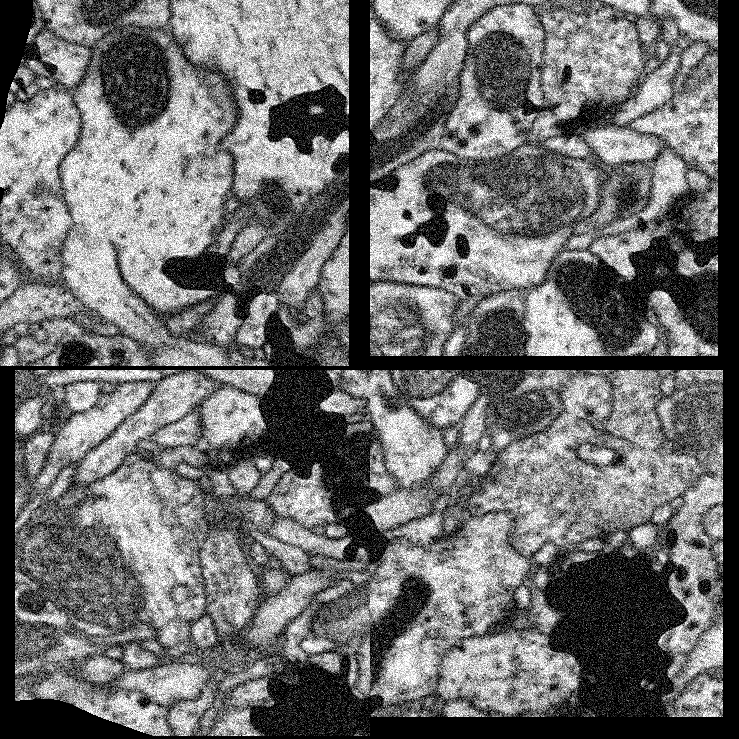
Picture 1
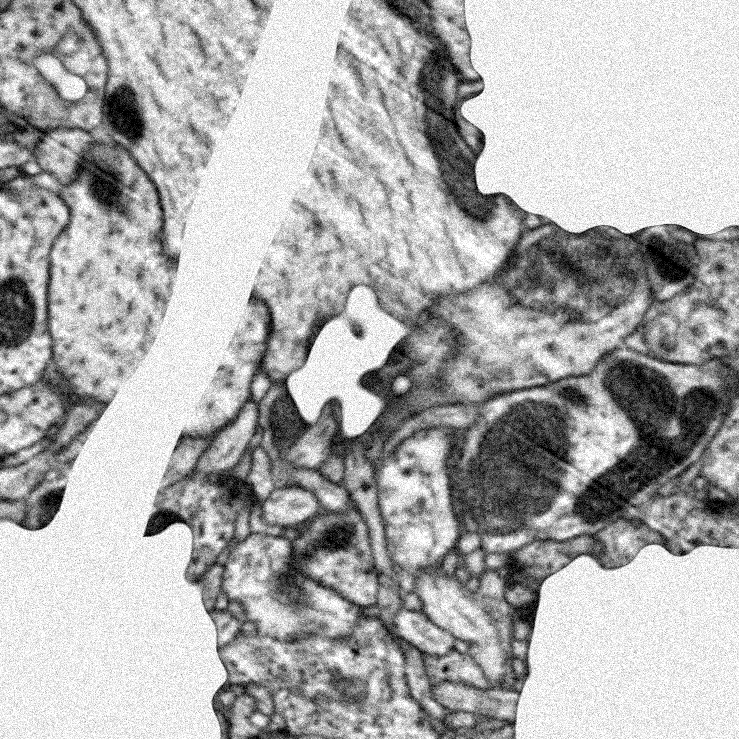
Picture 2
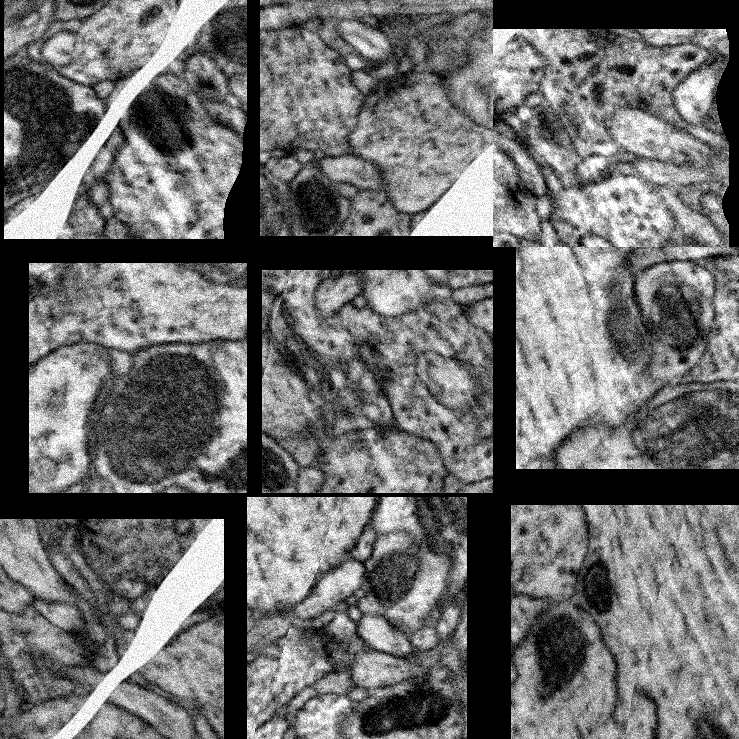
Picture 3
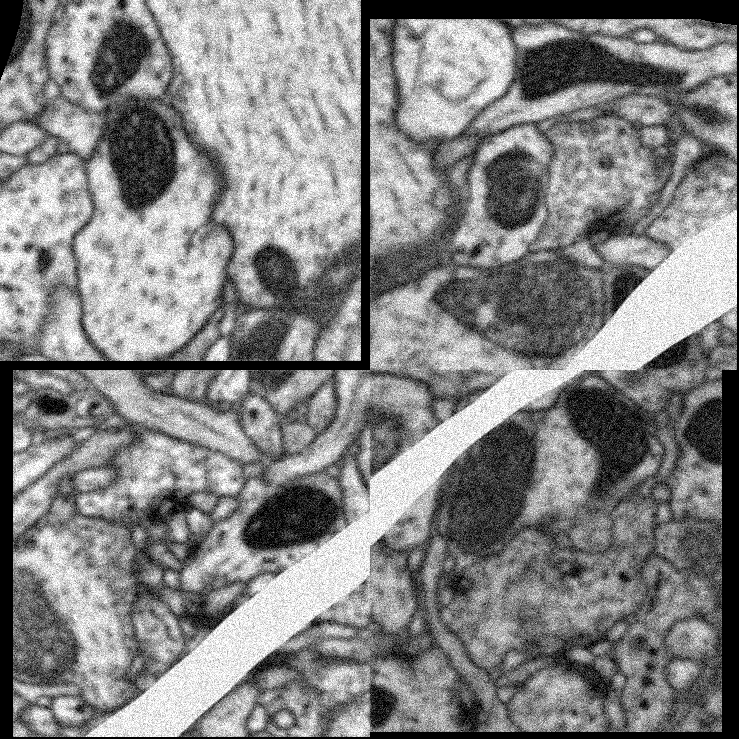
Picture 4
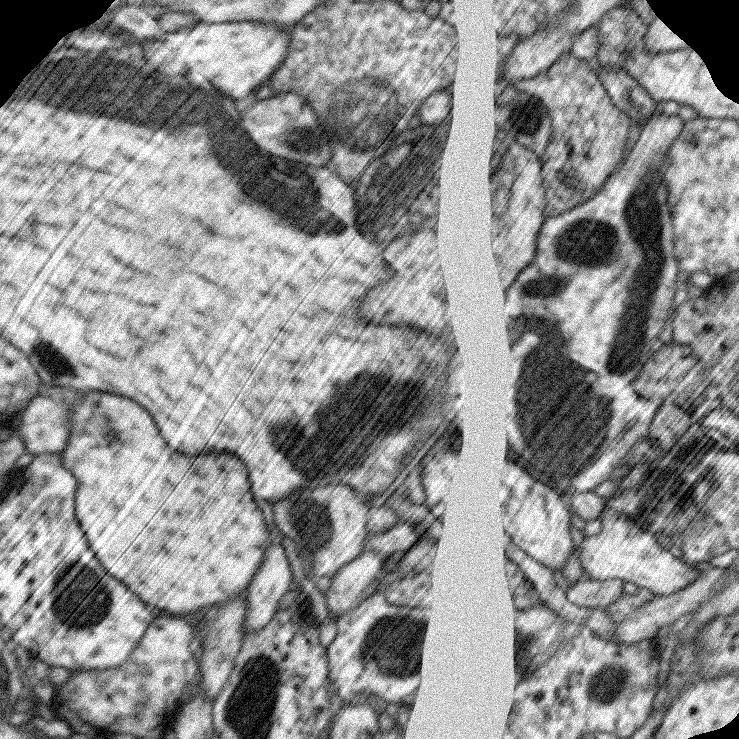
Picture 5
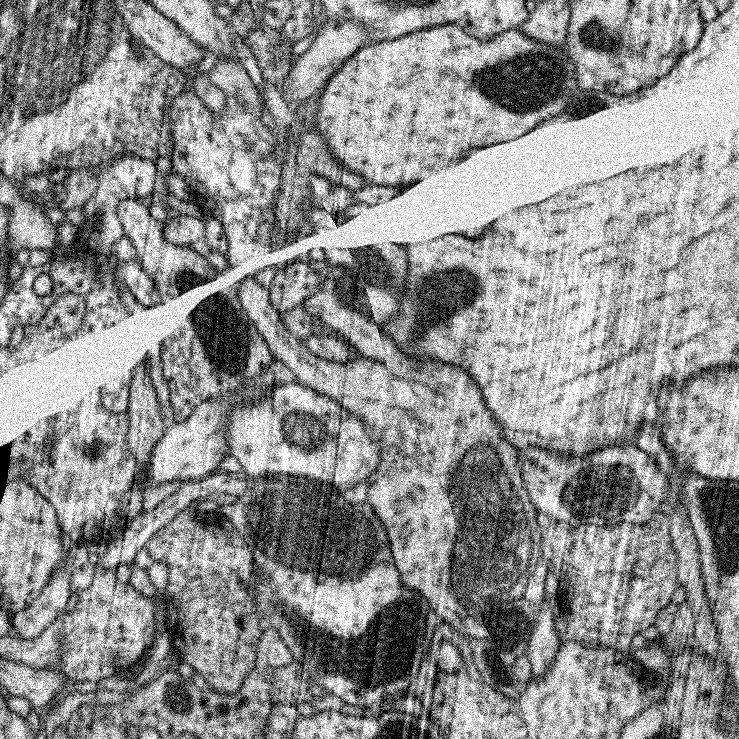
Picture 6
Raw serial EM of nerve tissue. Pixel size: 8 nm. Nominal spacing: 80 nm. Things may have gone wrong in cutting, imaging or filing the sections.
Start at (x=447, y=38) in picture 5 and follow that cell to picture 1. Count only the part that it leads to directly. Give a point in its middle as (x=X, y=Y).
(x=590, y=59)

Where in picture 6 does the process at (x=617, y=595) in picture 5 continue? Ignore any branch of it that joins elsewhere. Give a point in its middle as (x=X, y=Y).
(x=145, y=422)

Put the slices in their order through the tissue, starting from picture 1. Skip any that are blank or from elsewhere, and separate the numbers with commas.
1, 4, 6, 3, 2, 5

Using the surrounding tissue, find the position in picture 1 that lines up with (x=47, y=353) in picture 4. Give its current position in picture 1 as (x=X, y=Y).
(x=86, y=302)

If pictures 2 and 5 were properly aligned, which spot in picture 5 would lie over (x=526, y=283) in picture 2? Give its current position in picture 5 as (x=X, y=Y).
(x=371, y=231)

